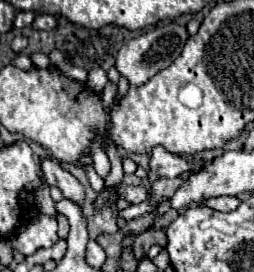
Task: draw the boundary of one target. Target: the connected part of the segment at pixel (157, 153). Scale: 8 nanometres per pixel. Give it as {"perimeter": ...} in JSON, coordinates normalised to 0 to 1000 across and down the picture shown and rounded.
{"perimeter":[[[606,537],[591,551],[591,625],[622,647],[693,654],[724,625],[772,625],[787,610],[795,610],[795,596],[740,596],[724,574],[693,574],[693,566],[646,551],[638,537]]]}

